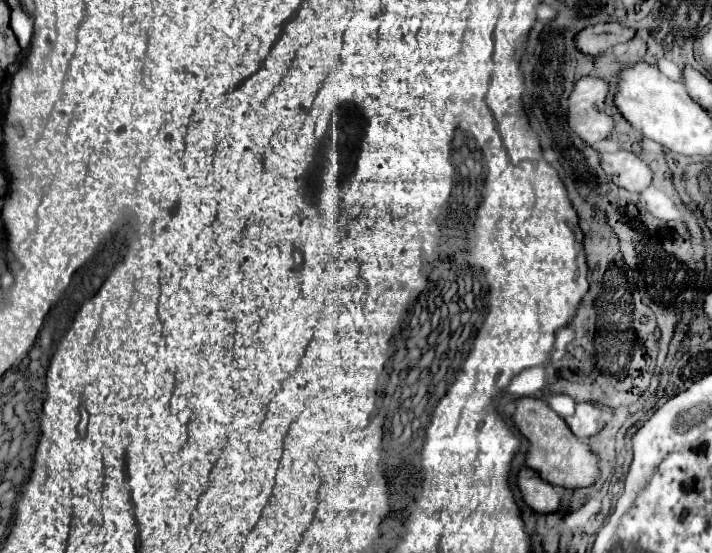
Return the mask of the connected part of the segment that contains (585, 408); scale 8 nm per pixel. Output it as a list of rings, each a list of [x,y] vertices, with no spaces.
[[[578,403],[576,413],[572,417],[566,417],[566,423],[580,439],[588,439],[588,437],[598,435],[606,425],[602,421],[602,409],[598,409],[592,403]]]

